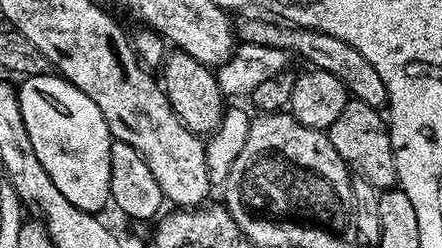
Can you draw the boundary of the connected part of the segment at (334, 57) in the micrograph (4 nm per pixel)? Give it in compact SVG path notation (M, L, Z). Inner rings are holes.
M255 21L251 29L241 33L242 40L249 45L264 45L265 47L277 47L287 50L288 54L304 57L308 61L308 66L325 71L329 75L337 75L341 83L347 88L348 94L354 100L361 103L369 103L369 107L382 110L387 105L387 92L385 82L381 75L377 75L377 67L357 51L357 47L349 47L345 39L337 39L337 35L325 35L325 31L316 29L302 29L296 25L286 23L271 23L266 25L263 21Z

